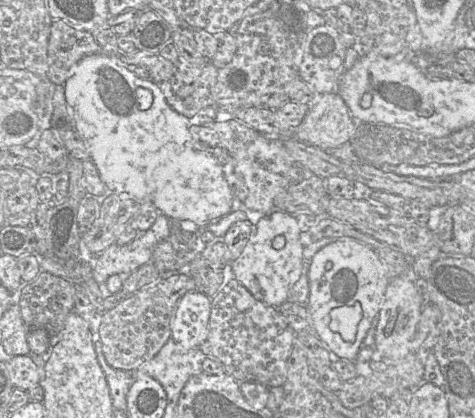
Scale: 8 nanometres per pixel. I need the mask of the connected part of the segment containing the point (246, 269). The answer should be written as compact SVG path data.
M277 211L265 214L252 228L242 254L231 263L234 278L257 300L278 308L287 301L304 265L301 230L294 215Z

